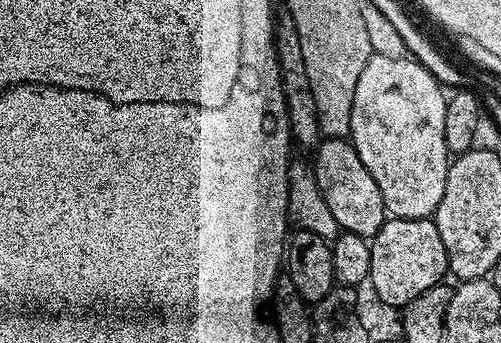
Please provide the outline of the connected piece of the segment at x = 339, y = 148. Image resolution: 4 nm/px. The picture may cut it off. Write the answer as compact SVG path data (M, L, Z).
M323 138L313 152L314 165L312 174L320 195L333 216L336 217L339 228L348 233L356 233L367 241L385 225L388 218L384 197L380 197L380 188L368 169L364 169L364 161L360 161L360 153L356 153L354 144L349 138Z

